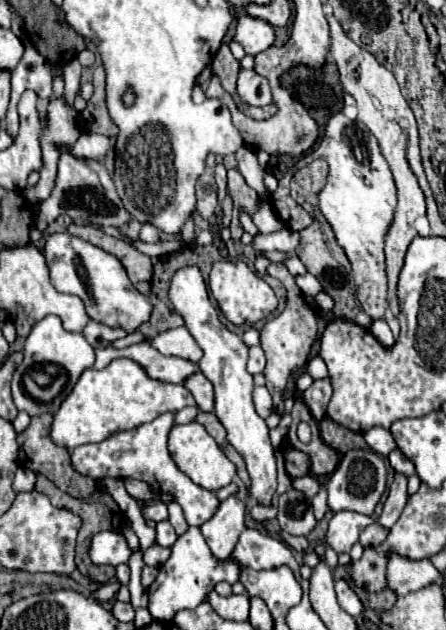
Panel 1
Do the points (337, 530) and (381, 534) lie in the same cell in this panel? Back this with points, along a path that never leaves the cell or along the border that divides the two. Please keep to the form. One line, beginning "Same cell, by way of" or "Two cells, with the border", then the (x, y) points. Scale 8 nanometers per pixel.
Two cells, with the border (359, 541), (360, 533), (364, 529), (366, 529), (368, 525), (371, 525), (376, 521)

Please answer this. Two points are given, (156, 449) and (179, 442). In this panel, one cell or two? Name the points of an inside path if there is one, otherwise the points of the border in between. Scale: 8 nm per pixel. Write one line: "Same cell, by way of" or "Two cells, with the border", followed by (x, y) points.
Two cells, with the border (175, 424), (170, 431), (167, 442), (171, 458), (178, 466), (178, 469), (185, 473), (196, 485), (216, 493)

